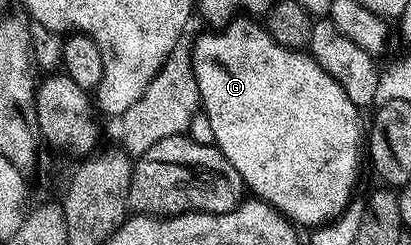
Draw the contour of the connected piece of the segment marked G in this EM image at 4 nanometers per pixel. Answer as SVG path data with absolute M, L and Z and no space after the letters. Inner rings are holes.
M237 16L223 28L213 29L211 31L213 34L204 32L197 38L192 58L193 72L197 78L197 91L200 93L202 113L210 120L211 131L214 132L214 144L220 149L222 156L226 156L226 160L230 160L230 164L234 164L234 168L238 168L238 176L242 176L245 187L251 193L253 190L256 193L253 195L259 201L269 202L275 210L279 210L285 218L293 223L299 224L301 227L304 225L310 226L309 228L317 228L339 217L354 198L352 189L355 188L356 177L360 174L360 158L362 162L361 111L352 103L350 96L346 96L346 92L342 92L342 88L338 88L338 84L333 78L312 59L311 54L299 50L286 49L285 46L278 44L269 36L267 29L261 23L259 26L256 22L259 21L253 20L248 16Z

